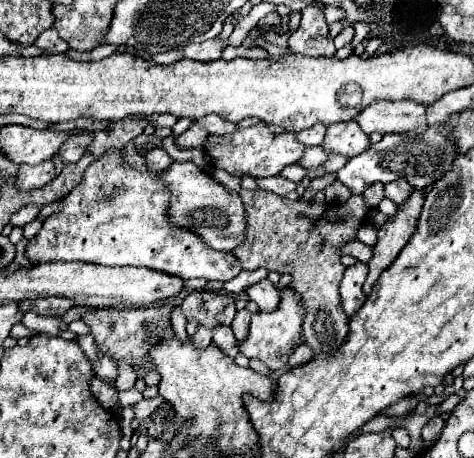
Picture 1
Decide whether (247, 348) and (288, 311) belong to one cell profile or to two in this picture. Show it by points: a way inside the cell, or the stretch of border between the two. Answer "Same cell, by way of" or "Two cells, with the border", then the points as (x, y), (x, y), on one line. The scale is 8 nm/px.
Same cell, by way of (273, 319)

